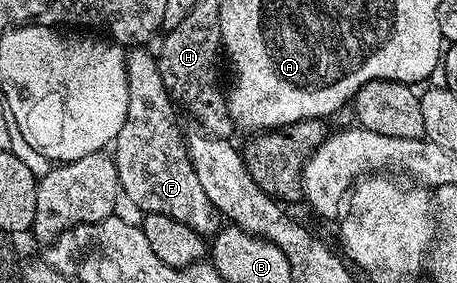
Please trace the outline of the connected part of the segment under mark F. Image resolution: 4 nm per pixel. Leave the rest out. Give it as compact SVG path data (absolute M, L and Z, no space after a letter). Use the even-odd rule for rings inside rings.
M143 47L126 52L125 66L128 79L127 119L120 128L113 145L117 178L122 194L140 212L161 214L178 219L204 237L216 234L219 229L217 208L207 198L190 161L188 144L177 125L175 103L169 95L158 69L157 58Z

